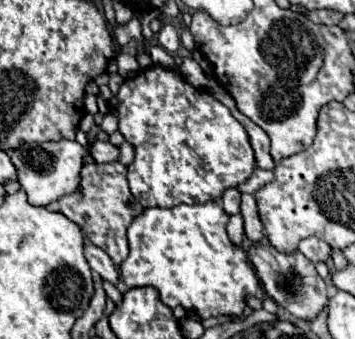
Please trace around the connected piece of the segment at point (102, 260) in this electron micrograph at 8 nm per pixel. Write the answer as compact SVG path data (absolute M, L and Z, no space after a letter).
M84 238L84 256L86 256L90 268L96 270L104 280L110 280L114 284L118 282L118 270L112 264L110 256L106 256L106 252L100 250L98 246L94 246L88 238Z

